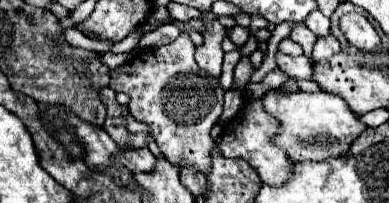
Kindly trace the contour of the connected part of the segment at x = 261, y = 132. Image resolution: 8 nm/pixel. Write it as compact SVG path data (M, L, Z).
M247 100L241 106L241 110L237 112L237 116L231 120L231 124L225 126L219 148L221 148L223 156L237 156L237 158L243 158L245 162L249 162L255 168L255 172L259 174L263 184L281 186L291 176L293 162L287 160L287 156L281 148L271 144L271 140L277 136L277 132L279 132L279 124L277 124L277 120L273 120L273 116L267 116L267 112L261 106L261 100Z

